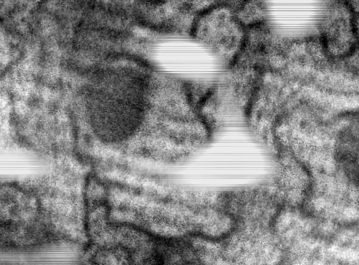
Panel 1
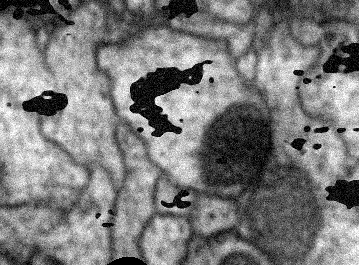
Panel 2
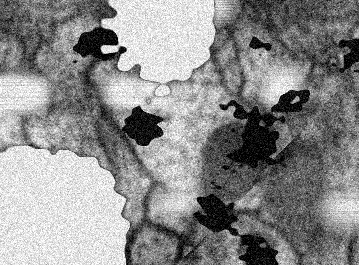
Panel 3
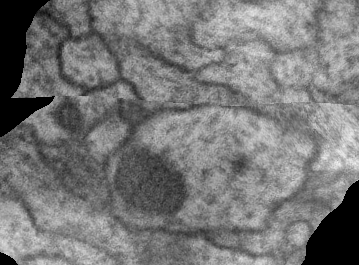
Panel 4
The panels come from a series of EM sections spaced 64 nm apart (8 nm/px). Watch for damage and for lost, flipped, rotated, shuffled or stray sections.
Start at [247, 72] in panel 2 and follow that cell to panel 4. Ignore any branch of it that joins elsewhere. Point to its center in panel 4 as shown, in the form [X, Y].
[222, 238]

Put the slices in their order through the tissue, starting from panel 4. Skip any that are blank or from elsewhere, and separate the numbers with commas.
4, 1, 3, 2

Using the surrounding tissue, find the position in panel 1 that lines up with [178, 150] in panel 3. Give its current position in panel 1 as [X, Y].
[169, 129]

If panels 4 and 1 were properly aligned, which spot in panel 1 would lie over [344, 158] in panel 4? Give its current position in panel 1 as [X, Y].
[215, 264]

